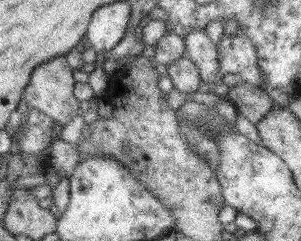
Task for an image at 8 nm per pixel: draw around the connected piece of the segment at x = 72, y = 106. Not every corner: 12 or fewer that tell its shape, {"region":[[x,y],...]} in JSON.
{"region":[[66,55],[41,62],[22,97],[63,126],[80,114]]}

